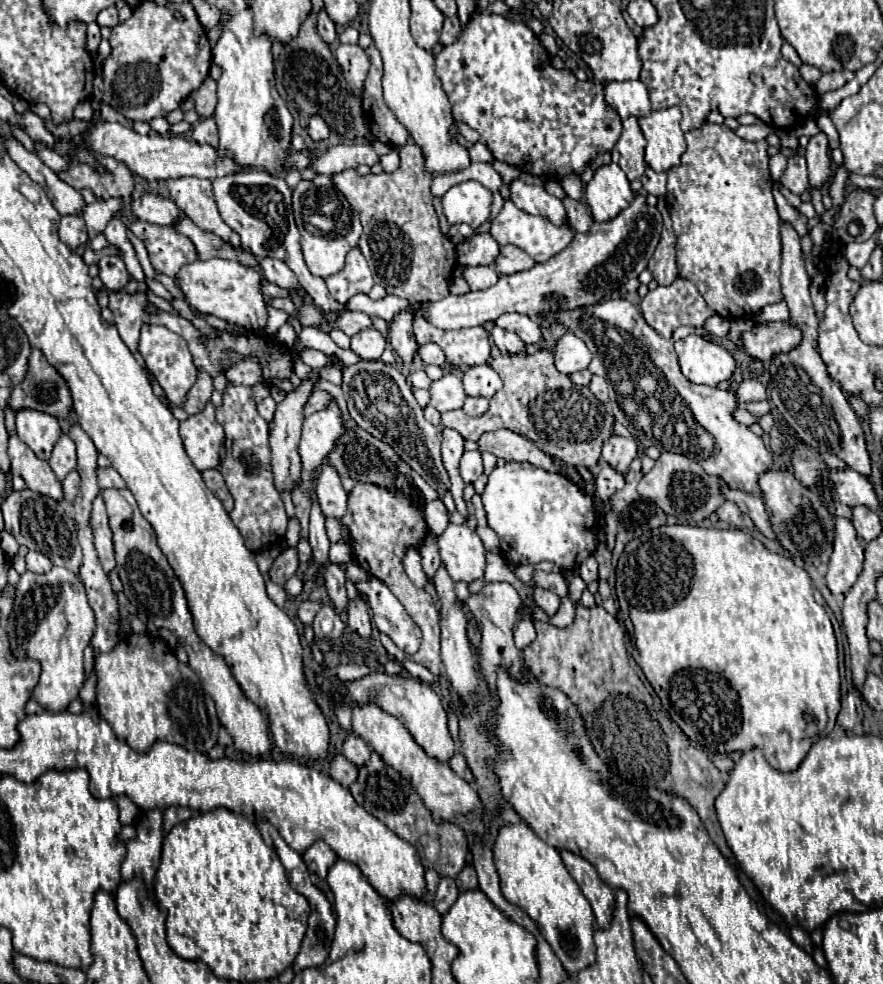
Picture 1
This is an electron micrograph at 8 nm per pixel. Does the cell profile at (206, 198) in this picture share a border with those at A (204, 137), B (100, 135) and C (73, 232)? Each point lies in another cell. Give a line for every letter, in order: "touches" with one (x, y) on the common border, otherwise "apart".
A: apart
B: touches (188, 176)
C: apart

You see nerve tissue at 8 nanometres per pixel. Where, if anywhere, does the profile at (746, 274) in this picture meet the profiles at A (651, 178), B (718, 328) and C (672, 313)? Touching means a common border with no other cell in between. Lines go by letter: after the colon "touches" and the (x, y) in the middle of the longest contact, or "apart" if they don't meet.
A: touches (666, 183)
B: touches (721, 316)
C: touches (699, 292)

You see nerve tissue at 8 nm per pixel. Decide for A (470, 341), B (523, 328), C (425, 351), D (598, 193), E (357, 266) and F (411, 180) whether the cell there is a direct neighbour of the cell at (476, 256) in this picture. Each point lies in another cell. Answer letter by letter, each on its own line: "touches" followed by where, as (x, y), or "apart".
A: apart
B: apart
C: apart
D: apart
E: apart
F: touches (456, 255)

